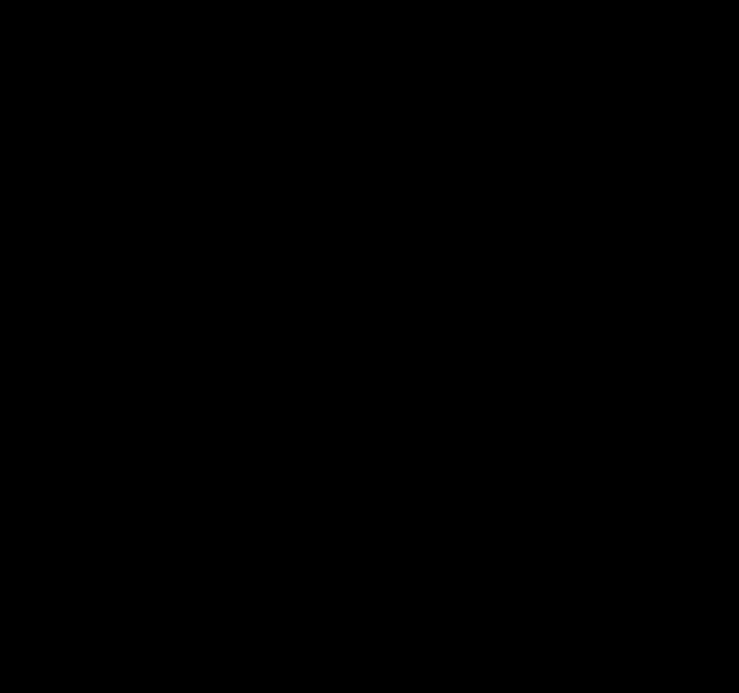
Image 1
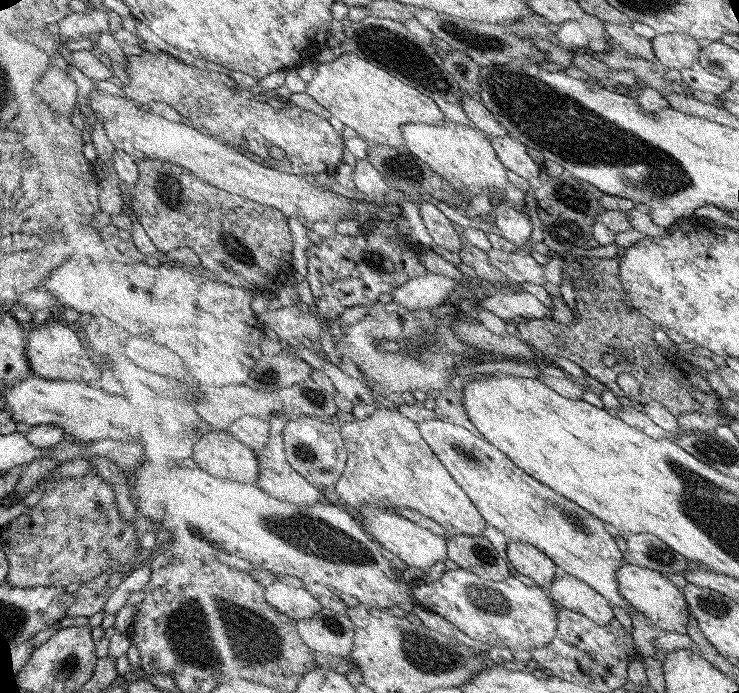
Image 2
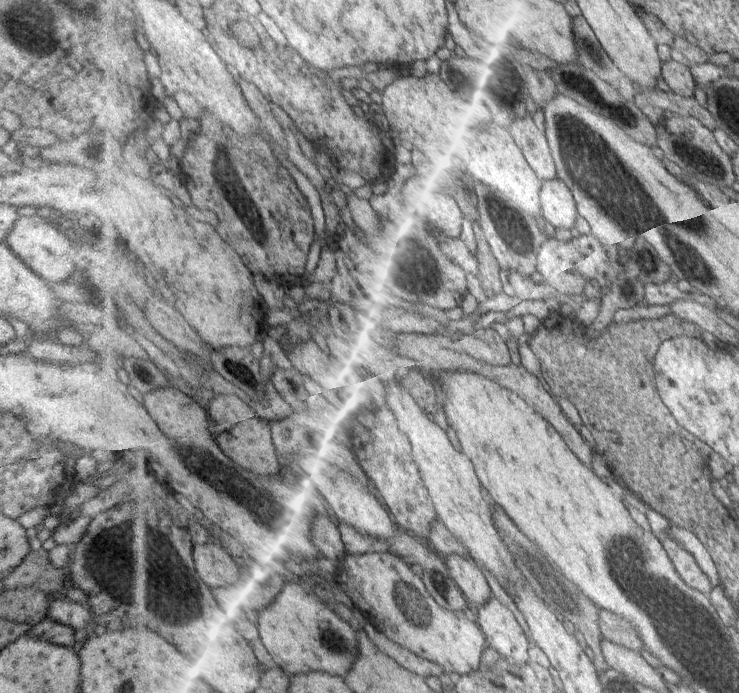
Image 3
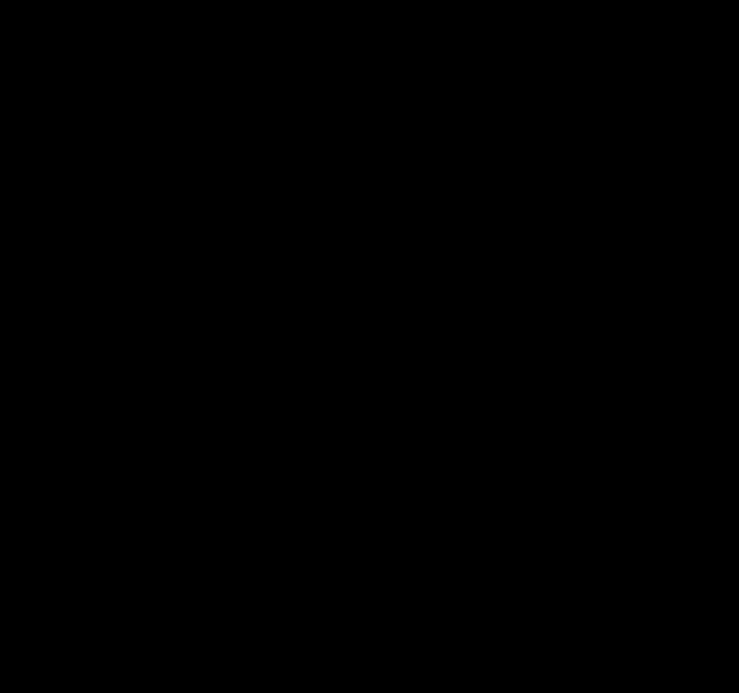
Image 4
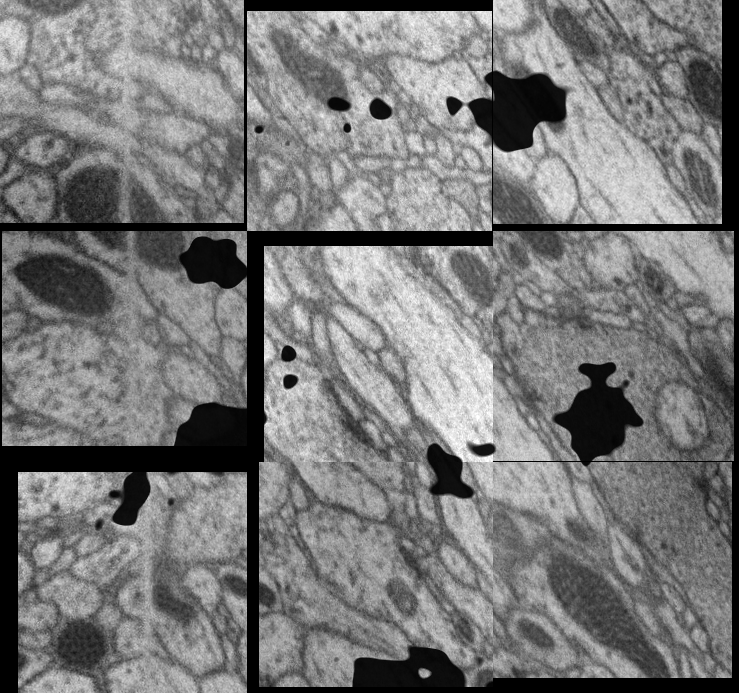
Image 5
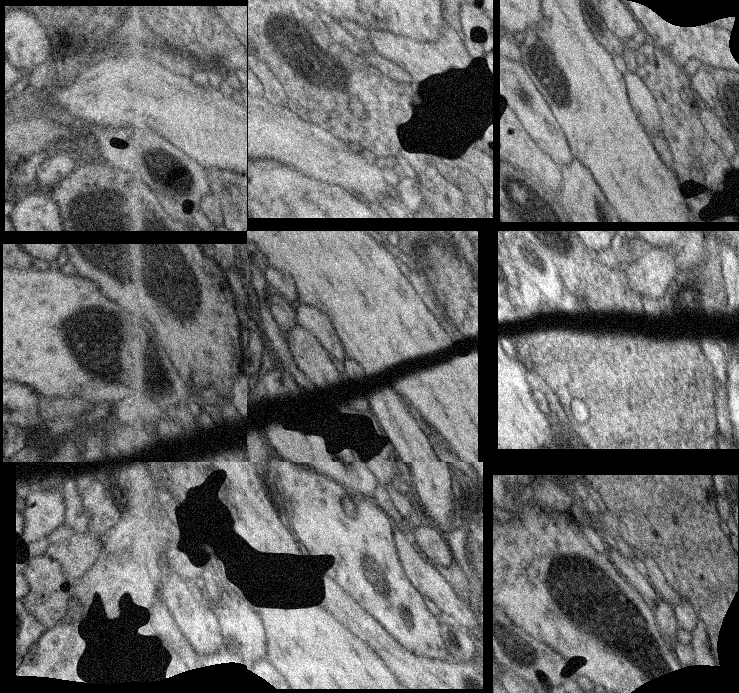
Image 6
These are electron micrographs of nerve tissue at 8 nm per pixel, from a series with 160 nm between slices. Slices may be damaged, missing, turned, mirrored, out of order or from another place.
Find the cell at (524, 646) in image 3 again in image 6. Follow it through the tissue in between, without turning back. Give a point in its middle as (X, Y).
(431, 583)

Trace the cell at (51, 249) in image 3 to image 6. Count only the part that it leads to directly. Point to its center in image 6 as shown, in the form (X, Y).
(37, 220)

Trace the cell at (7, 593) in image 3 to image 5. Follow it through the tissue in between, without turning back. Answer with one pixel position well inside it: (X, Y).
(38, 618)

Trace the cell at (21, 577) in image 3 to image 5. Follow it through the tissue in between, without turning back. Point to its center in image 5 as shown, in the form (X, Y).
(77, 601)

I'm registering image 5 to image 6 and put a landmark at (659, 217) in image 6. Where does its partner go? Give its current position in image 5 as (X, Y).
(629, 191)

